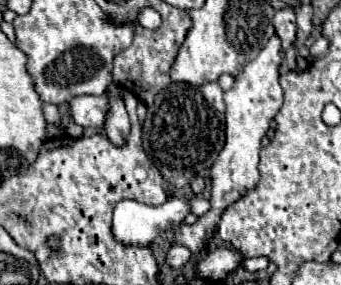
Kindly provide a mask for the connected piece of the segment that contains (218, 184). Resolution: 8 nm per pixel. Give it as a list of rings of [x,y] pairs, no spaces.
[[[273,35],[261,49],[261,53],[253,61],[243,65],[241,73],[235,77],[235,85],[229,91],[225,91],[227,141],[221,155],[211,167],[211,211],[201,215],[197,223],[193,225],[181,223],[181,227],[175,229],[175,243],[187,245],[191,253],[199,253],[207,245],[207,241],[211,241],[211,235],[225,207],[237,201],[249,187],[257,185],[261,137],[265,137],[271,119],[283,105],[283,89],[279,85],[279,65],[281,65],[281,39]]]

